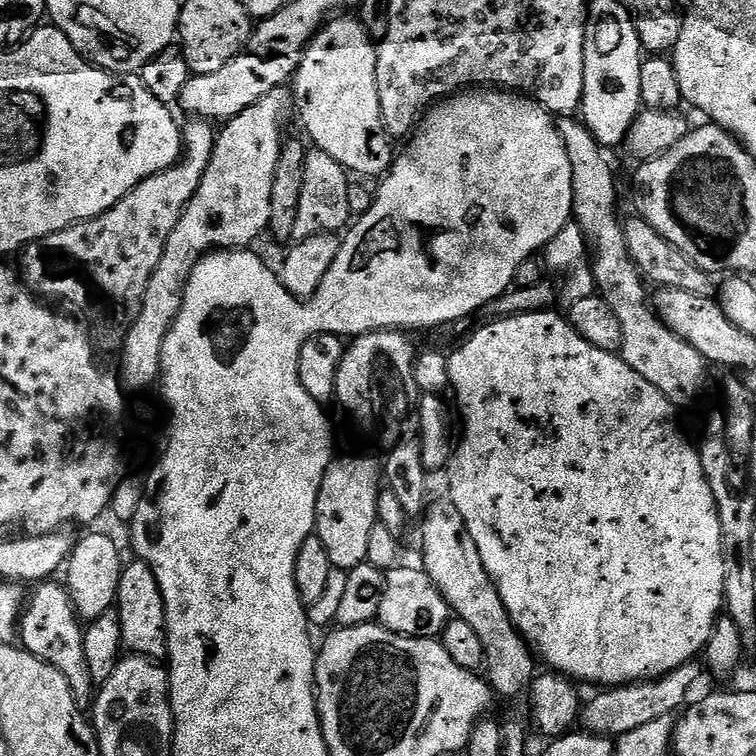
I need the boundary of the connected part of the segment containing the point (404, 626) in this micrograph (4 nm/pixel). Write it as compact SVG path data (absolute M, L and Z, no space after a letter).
M423 567L390 569L385 577L386 594L382 594L382 606L378 606L378 622L386 630L399 636L416 636L420 640L435 640L444 631L450 619L446 598L434 586Z

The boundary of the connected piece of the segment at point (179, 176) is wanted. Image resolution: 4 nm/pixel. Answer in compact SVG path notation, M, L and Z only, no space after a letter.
M192 118L187 122L189 124L185 123L182 128L182 140L186 145L186 151L172 167L146 178L110 210L89 220L71 224L66 230L58 230L32 244L26 244L19 253L18 272L24 287L45 301L61 300L65 304L63 307L79 317L85 325L91 326L95 339L99 343L101 340L108 348L116 350L124 343L126 325L130 320L128 311L131 310L132 304L141 303L146 286L166 248L166 242L174 226L178 224L178 218L184 212L184 207L190 202L194 190L198 190L202 174L210 162L210 154L216 145L217 129L209 121Z

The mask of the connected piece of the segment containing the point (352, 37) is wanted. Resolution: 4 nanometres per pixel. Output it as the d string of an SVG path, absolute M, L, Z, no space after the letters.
M344 14L341 20L332 18L313 36L304 52L302 62L295 76L290 81L290 91L294 97L294 108L298 120L304 123L308 131L307 139L313 140L315 147L321 152L330 154L339 164L343 164L349 173L357 172L360 176L383 177L392 167L394 151L392 152L393 137L384 129L382 106L378 98L378 51L377 45L368 36L367 30L360 24L359 19Z

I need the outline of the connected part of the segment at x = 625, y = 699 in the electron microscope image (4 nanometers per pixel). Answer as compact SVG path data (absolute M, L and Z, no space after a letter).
M693 662L678 666L678 670L668 672L659 680L641 680L635 684L617 684L605 687L592 701L583 705L579 723L583 731L596 736L619 738L640 726L649 725L658 718L679 713L689 703L688 695L700 680L699 663Z

